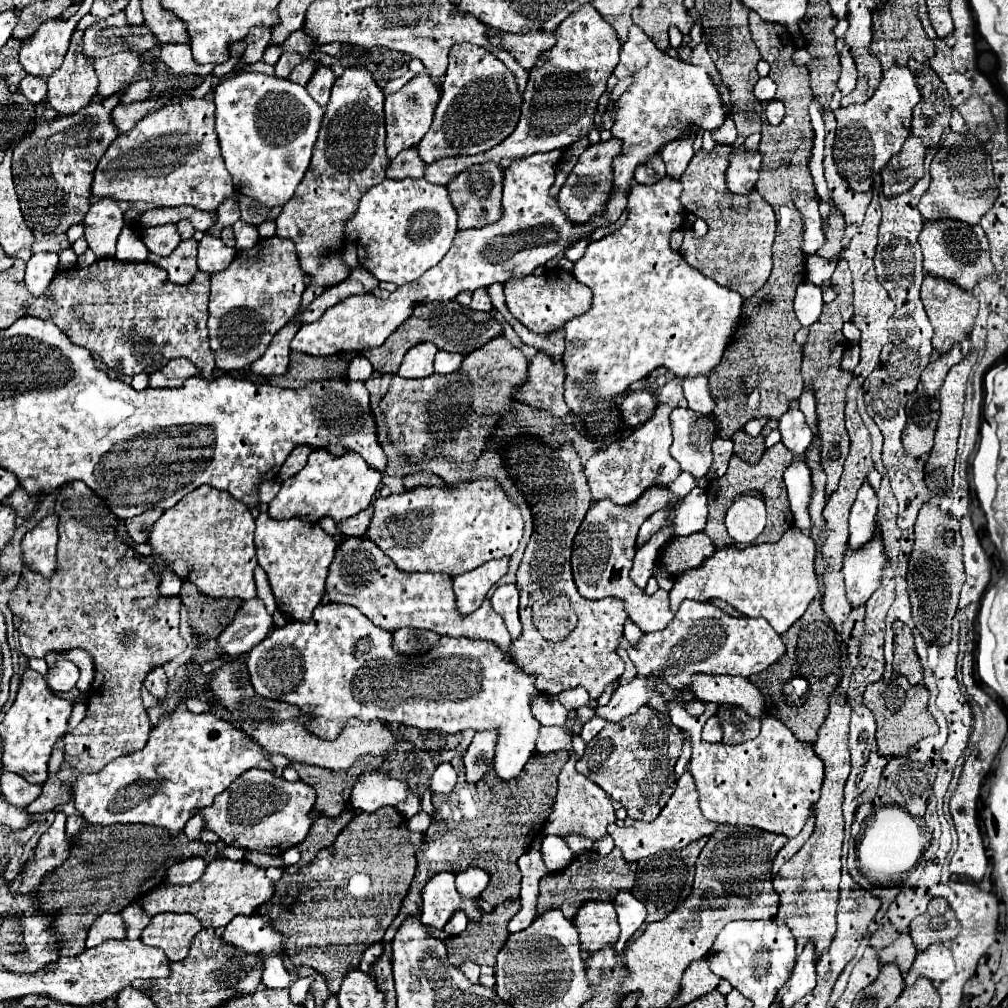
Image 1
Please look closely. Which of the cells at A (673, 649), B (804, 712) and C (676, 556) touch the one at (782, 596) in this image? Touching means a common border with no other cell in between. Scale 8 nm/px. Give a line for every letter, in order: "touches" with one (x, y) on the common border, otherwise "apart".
A: touches (763, 618)
B: touches (799, 617)
C: touches (696, 566)

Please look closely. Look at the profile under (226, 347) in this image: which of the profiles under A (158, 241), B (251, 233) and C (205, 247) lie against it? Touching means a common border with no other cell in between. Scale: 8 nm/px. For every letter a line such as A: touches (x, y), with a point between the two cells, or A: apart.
A: apart
B: touches (249, 248)
C: touches (226, 266)

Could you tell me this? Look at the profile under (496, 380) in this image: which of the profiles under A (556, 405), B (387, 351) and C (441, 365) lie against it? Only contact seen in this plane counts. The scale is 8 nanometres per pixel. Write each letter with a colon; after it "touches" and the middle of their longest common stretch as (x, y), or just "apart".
A: touches (523, 381)
B: touches (483, 345)
C: touches (451, 371)

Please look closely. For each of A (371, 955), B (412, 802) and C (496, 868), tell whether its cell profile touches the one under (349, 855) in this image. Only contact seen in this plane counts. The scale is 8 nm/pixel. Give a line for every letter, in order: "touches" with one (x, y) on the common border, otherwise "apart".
A: touches (366, 950)
B: touches (400, 812)
C: touches (408, 888)

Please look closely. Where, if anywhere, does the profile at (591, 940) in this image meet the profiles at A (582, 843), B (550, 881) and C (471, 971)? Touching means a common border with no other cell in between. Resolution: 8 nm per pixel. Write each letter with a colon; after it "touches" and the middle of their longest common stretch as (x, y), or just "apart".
A: apart
B: touches (587, 901)
C: apart

